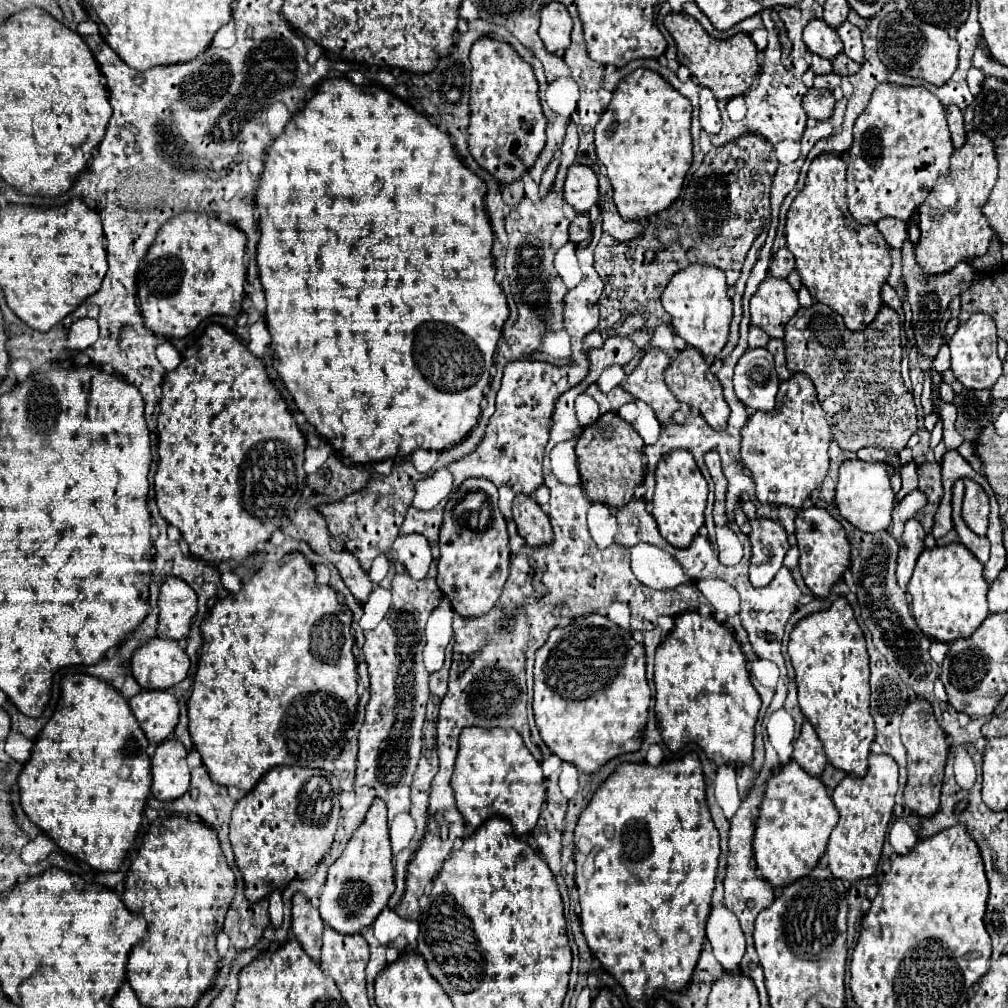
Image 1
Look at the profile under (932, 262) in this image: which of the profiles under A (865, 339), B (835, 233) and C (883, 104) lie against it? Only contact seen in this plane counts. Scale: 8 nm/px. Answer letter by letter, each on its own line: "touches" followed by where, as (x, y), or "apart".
A: apart
B: apart
C: touches (938, 179)

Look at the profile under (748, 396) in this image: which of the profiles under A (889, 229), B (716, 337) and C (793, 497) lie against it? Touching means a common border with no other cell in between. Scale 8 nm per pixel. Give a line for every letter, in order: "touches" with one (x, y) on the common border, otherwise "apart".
A: apart
B: apart
C: touches (775, 401)

